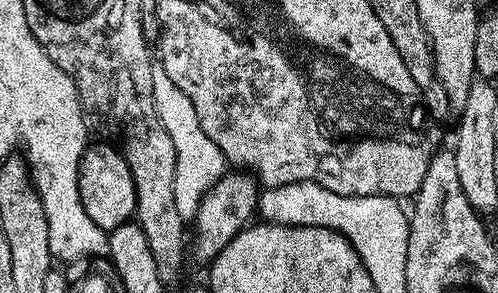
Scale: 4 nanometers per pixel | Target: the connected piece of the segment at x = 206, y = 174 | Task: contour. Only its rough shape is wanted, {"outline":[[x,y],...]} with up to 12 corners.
{"outline":[[151,65],[153,102],[177,150],[173,195],[183,221],[225,171],[193,102]]}

